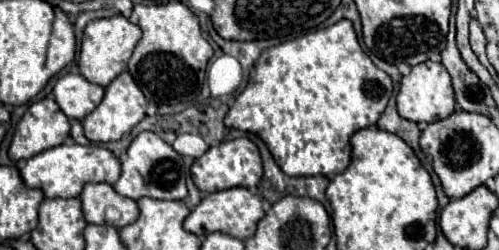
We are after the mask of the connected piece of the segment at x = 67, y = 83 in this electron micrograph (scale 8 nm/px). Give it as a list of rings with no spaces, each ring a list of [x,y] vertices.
[[[64,74],[54,86],[54,98],[68,118],[86,118],[104,98],[104,88],[80,74]]]

